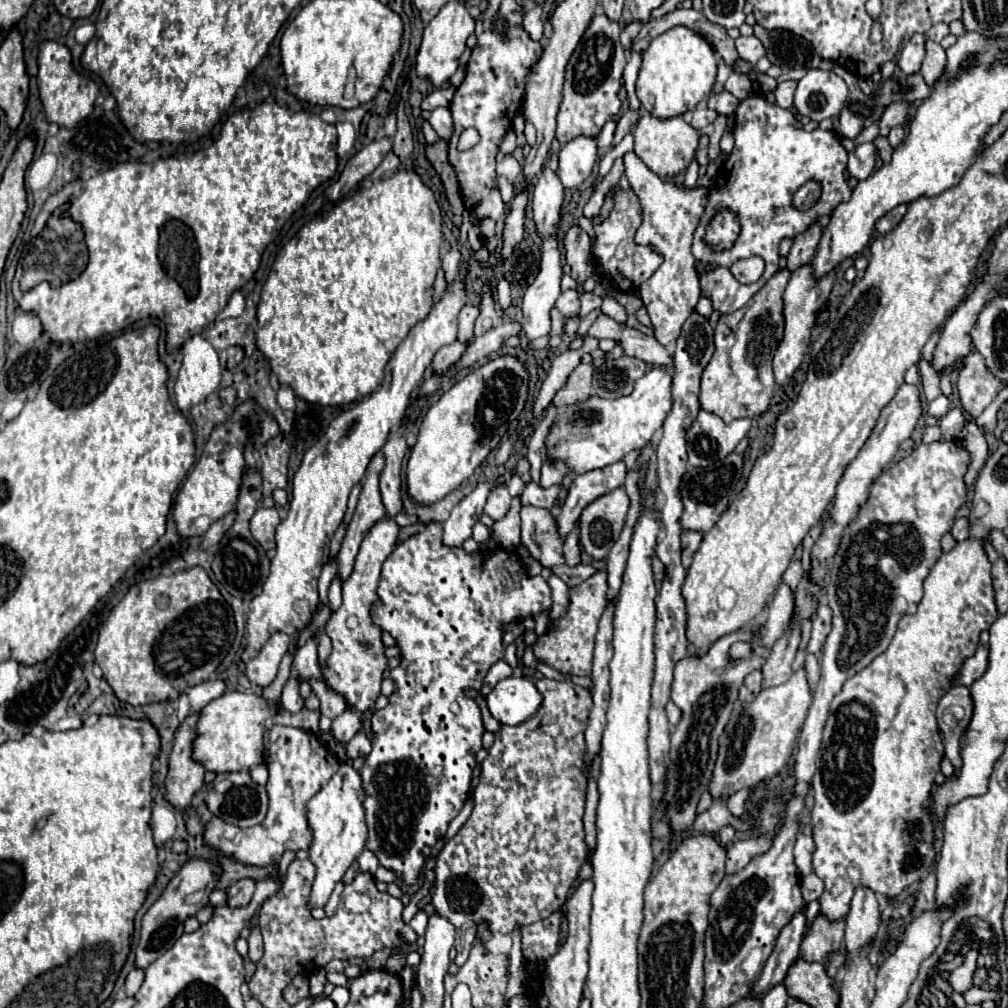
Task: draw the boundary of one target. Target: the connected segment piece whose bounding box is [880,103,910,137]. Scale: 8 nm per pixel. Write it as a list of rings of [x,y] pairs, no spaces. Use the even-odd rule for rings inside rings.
[[[894,103],[894,107],[888,107],[880,119],[880,135],[888,135],[888,131],[896,125],[902,125],[906,121],[910,105],[908,103]]]

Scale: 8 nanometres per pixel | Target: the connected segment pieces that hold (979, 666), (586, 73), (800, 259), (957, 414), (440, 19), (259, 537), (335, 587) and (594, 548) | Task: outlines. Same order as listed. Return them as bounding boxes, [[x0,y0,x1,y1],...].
[[952,633,988,687],[556,13,626,145],[788,221,822,271],[940,408,966,441],[416,1,474,87],[250,507,280,549],[328,577,342,611],[578,489,630,561]]

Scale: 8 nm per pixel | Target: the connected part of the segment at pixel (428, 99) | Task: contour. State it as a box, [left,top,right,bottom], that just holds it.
[422,87,454,111]

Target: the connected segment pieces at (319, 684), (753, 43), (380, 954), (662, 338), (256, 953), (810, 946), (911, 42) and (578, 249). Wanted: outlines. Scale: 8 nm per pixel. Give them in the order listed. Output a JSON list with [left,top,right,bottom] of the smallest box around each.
[[310,679,346,719],[736,35,764,65],[368,948,394,970],[622,151,708,347],[248,927,262,963],[800,913,844,963],[898,33,924,75],[562,225,592,283]]

